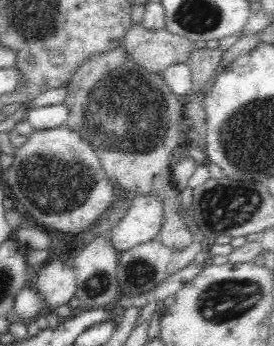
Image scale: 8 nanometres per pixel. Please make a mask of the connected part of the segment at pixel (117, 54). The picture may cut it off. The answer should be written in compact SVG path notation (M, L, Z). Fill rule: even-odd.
M115 47L101 54L91 55L81 64L81 68L75 71L71 84L66 88L67 99L64 104L69 110L66 126L75 133L81 134L83 140L87 140L93 146L93 150L97 152L97 156L103 162L106 175L114 182L117 192L128 197L145 195L157 197L163 206L164 218L156 239L167 248L171 248L173 252L189 246L195 240L195 237L181 217L179 195L182 185L177 185L177 182L173 180L174 176L170 168L170 159L182 147L177 125L183 119L184 106L166 86L164 78L157 74L150 74L149 71L136 66L125 55L123 49Z

